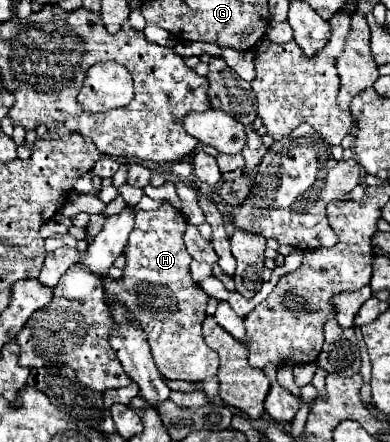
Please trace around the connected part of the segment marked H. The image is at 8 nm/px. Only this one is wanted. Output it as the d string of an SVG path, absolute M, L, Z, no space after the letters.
M168 202L154 212L138 210L134 230L124 248L124 280L104 280L104 290L108 296L124 302L140 328L152 336L148 344L154 364L164 378L200 382L218 372L218 354L208 348L202 338L202 320L206 318L208 296L188 272L192 256L184 248L184 228L184 214Z

